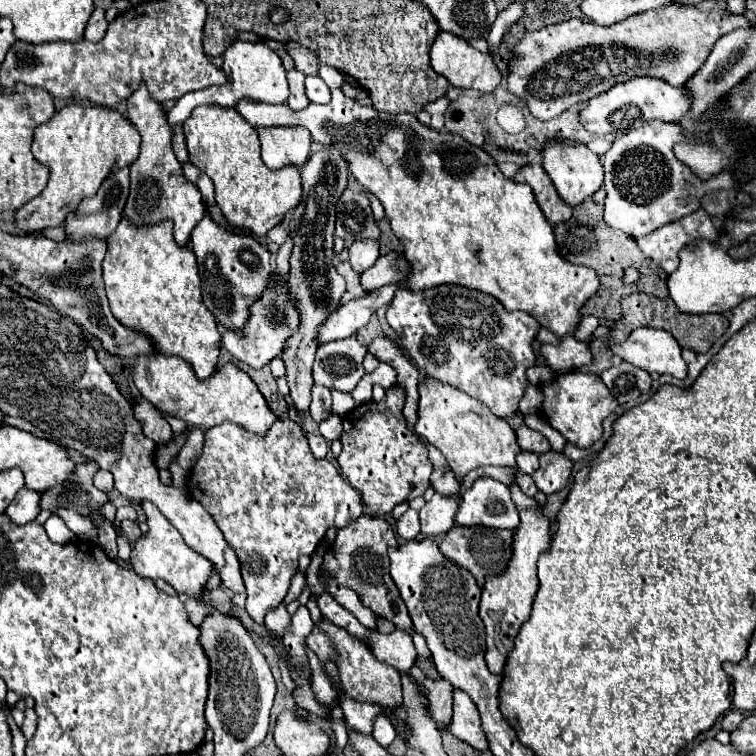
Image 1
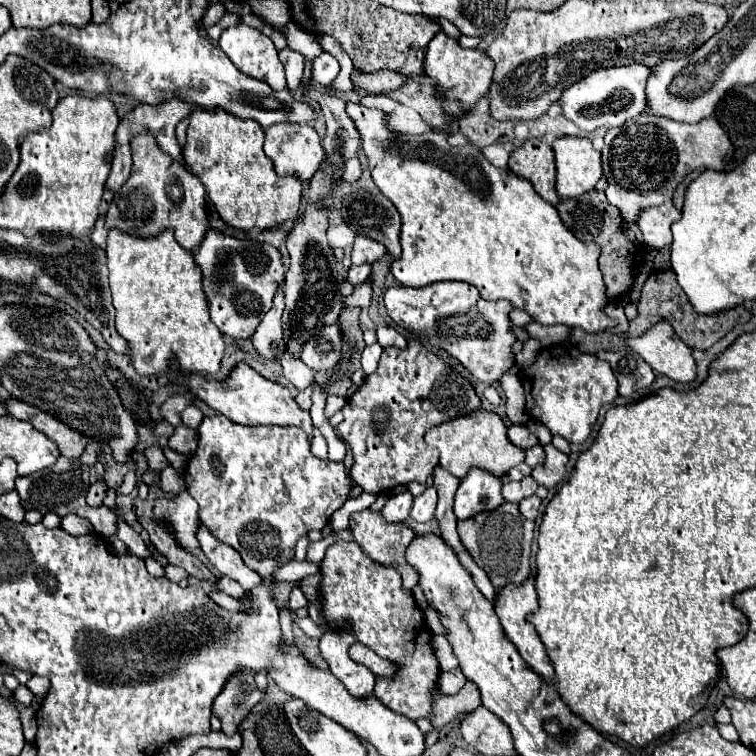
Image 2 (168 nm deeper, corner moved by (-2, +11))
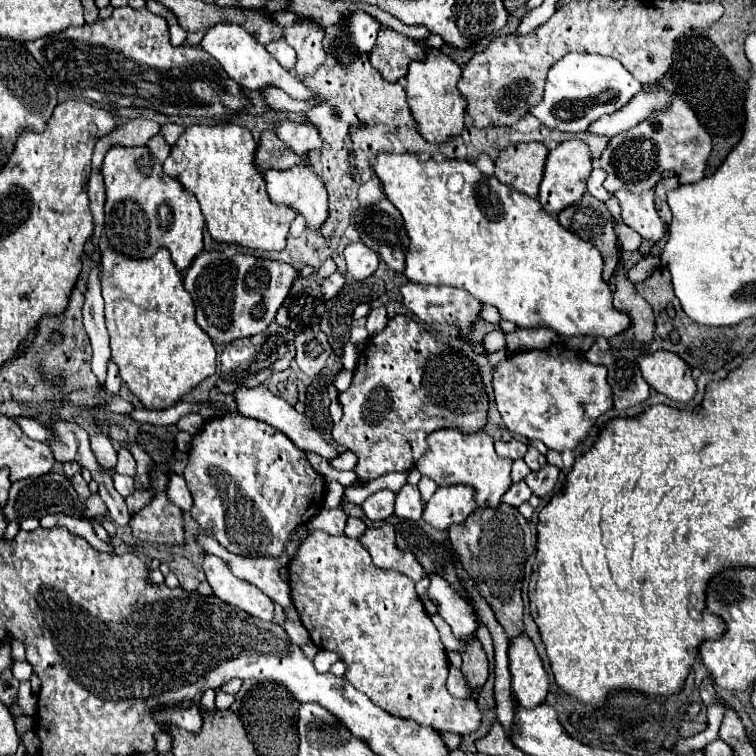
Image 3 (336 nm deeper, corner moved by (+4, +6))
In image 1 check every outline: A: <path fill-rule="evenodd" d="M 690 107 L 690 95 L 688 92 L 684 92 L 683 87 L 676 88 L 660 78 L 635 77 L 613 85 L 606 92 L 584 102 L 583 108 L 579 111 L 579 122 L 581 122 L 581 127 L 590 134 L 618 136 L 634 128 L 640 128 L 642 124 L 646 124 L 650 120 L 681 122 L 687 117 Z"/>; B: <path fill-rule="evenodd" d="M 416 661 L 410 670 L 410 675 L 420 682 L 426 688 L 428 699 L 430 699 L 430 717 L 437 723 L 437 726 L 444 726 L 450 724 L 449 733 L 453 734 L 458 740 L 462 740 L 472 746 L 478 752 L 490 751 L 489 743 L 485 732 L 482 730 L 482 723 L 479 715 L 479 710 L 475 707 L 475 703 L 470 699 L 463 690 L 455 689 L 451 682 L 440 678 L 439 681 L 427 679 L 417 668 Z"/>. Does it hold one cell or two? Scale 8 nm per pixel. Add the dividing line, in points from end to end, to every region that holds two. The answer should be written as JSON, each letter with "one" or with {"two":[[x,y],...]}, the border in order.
{"A":"one","B":{"two":[[456,689],[451,694],[453,703],[449,719],[450,723]]}}

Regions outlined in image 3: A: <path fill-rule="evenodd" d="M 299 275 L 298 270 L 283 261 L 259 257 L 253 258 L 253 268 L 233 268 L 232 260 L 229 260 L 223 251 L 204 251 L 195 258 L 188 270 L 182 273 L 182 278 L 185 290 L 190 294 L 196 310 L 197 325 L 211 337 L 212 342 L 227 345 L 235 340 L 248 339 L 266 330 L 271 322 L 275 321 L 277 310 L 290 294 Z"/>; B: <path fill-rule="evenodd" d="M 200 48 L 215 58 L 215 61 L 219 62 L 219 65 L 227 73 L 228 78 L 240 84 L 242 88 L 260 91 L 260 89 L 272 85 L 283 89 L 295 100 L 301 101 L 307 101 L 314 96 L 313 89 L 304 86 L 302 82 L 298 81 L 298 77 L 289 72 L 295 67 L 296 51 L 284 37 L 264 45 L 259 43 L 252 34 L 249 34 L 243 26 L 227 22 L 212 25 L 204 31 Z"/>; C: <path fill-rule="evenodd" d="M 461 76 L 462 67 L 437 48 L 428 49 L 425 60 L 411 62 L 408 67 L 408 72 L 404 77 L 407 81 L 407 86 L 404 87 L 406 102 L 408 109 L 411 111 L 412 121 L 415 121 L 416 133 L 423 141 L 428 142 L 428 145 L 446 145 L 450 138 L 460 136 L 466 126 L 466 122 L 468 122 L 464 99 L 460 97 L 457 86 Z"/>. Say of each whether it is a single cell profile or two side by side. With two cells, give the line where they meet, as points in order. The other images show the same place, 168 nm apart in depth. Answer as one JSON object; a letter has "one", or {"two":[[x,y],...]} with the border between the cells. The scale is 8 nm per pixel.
{"A":"one","B":{"two":[[265,45],[264,47],[288,71]]},"C":"one"}

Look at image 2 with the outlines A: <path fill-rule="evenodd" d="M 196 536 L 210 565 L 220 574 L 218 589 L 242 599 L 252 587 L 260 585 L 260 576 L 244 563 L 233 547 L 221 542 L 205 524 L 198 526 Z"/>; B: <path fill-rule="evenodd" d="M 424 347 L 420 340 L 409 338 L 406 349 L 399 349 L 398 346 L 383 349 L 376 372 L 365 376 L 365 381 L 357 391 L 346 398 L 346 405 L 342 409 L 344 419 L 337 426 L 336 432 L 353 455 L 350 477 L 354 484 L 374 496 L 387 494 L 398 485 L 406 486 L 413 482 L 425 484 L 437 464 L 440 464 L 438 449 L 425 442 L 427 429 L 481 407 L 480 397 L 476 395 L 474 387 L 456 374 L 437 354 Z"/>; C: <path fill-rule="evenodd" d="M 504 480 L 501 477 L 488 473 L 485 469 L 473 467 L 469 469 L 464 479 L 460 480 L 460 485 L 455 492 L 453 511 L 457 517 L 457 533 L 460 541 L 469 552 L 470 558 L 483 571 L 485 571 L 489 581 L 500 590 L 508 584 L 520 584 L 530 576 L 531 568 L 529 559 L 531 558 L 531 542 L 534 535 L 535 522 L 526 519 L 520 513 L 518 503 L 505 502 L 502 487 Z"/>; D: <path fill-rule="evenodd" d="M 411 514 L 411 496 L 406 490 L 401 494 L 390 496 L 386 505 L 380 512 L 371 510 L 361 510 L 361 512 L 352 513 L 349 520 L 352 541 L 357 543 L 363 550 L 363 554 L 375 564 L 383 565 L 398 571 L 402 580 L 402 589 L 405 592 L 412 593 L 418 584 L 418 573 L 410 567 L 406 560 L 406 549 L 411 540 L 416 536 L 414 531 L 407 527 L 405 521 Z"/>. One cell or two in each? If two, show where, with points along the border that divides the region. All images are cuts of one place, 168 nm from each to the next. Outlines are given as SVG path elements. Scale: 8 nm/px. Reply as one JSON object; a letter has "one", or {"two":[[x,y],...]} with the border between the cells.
{"A":{"two":[[220,576],[226,575],[232,578],[246,593]]},"B":"one","C":{"two":[[505,502],[492,510],[479,512],[458,520]]},"D":{"two":[[381,512],[390,522],[404,522]]}}

